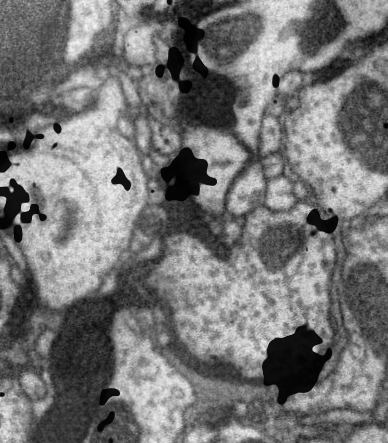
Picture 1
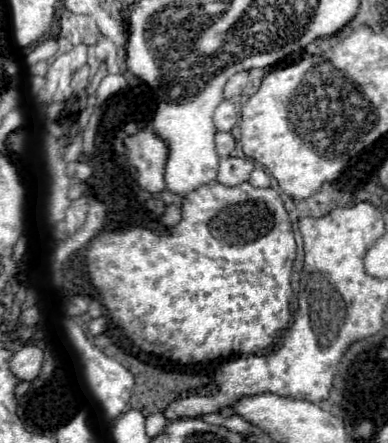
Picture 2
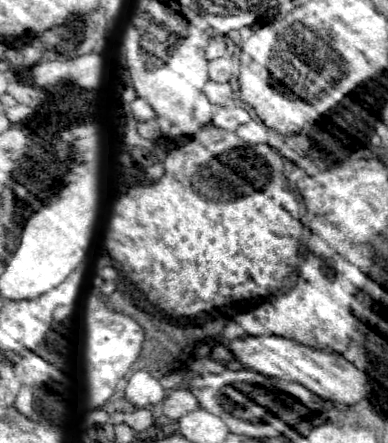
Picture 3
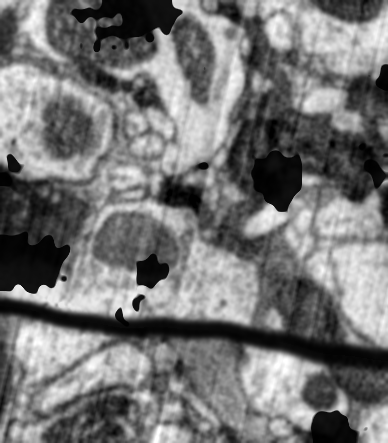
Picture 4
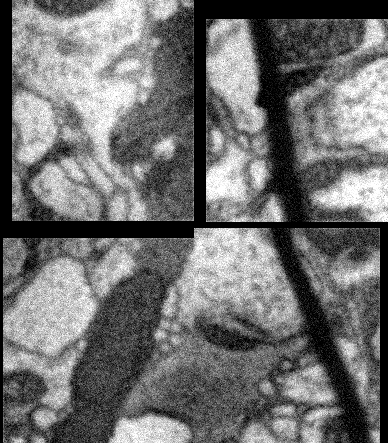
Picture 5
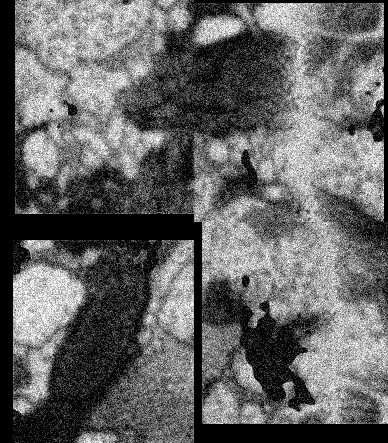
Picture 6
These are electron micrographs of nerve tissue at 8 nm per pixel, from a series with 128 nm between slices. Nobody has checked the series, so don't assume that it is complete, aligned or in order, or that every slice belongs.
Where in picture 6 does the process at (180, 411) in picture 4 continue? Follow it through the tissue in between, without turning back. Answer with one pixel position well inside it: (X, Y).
(253, 415)

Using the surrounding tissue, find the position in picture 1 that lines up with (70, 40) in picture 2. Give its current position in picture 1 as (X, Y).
(123, 54)

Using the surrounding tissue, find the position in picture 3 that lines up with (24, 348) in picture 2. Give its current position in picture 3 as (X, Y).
(25, 349)

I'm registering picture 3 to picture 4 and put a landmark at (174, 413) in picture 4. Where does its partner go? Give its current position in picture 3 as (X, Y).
(190, 395)

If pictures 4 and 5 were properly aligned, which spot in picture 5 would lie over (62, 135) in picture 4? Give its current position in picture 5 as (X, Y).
(343, 125)

